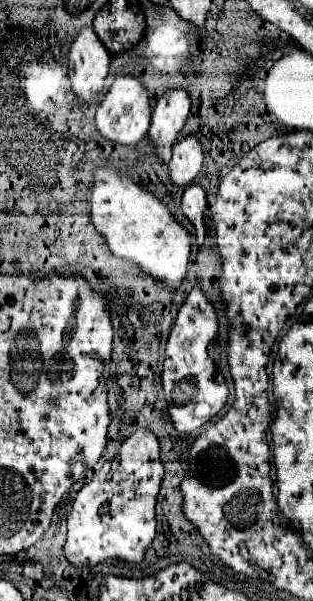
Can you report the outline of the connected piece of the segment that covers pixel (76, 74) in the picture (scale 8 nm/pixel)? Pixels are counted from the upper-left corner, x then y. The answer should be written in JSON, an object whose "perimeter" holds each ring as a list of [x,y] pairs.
{"perimeter":[[[89,25],[79,31],[69,51],[69,79],[77,99],[85,105],[93,105],[103,91],[107,73],[109,53]]]}

